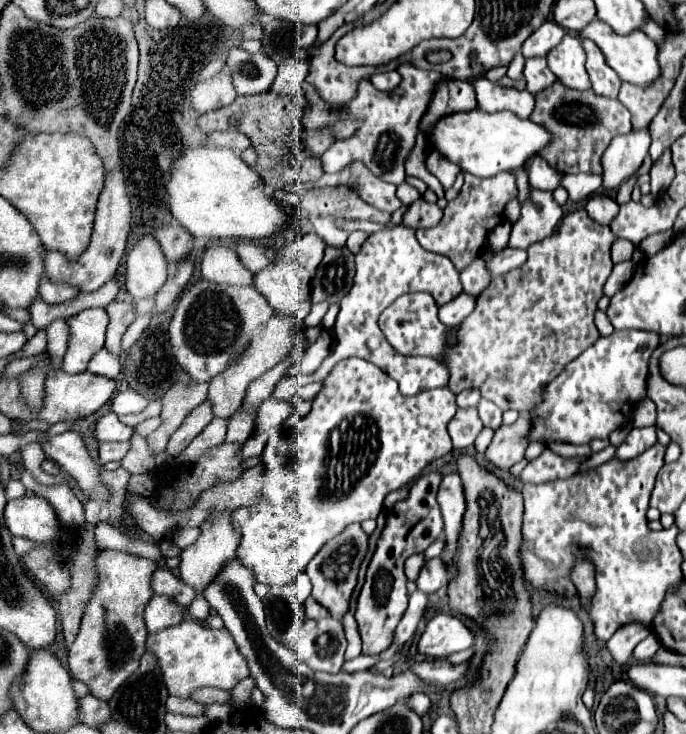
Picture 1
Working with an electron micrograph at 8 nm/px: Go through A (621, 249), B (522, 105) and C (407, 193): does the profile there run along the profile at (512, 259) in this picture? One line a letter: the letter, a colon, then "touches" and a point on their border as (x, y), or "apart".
A: apart
B: apart
C: apart

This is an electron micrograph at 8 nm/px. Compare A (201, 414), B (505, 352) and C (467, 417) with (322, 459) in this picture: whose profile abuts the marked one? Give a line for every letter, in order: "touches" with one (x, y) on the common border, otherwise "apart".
A: apart
B: touches (451, 390)
C: touches (448, 431)

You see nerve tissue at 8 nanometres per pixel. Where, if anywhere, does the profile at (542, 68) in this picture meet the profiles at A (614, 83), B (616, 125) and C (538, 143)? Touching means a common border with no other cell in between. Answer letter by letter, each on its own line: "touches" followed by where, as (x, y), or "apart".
A: apart
B: touches (545, 87)
C: apart

